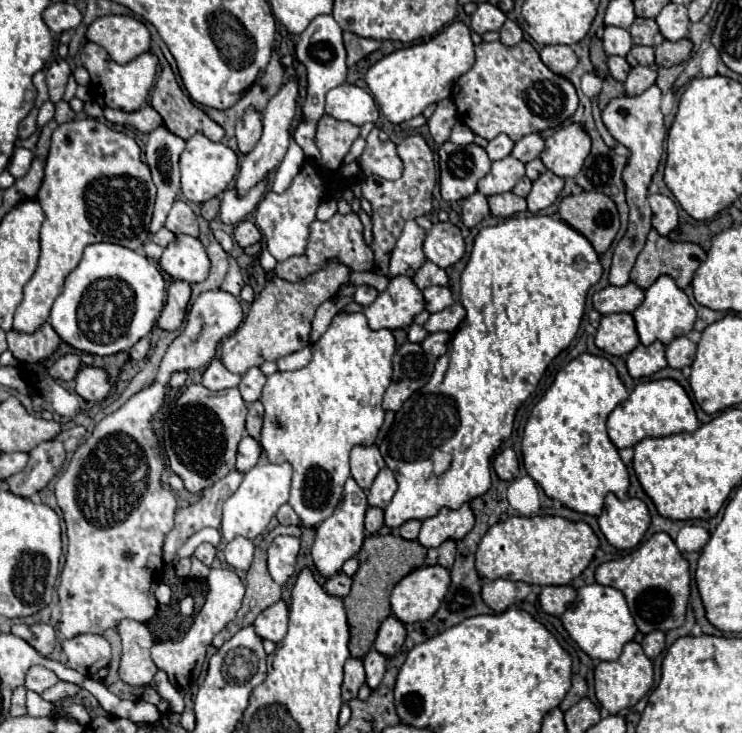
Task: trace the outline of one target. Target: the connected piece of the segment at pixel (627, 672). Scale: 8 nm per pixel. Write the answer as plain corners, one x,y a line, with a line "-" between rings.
631,641
625,645
621,657
617,661
601,661
595,667
595,695
611,715
631,709
653,685
653,665
651,659
645,657
643,647
637,641

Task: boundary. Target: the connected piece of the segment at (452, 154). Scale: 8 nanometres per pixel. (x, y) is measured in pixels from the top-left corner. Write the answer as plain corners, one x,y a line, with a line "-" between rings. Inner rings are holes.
443,143
439,149
439,187
445,201
459,201
477,191
477,181
491,169
491,159
479,145

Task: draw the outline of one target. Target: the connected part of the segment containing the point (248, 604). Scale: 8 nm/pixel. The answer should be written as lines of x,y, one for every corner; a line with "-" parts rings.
263,545
255,549
255,561
253,561
251,569
247,571
245,589
247,591
245,591
245,597
243,597
243,605
241,605
237,617
227,627
223,627
223,631
219,631
213,637
213,647
215,649
219,649
239,629
251,625
261,611
265,611
269,605
273,605
281,599
281,587
269,577
267,549

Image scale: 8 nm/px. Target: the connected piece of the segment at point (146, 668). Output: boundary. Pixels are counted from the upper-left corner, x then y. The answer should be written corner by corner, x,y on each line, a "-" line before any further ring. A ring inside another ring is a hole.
125,619
117,623
117,633
123,643
119,675
129,685
149,685
157,667
149,655
153,647
153,633
145,623

